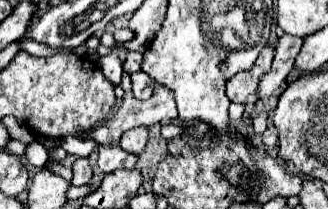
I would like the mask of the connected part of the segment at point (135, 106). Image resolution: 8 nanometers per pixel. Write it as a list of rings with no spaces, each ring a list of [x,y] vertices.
[[[126,72],[122,73],[120,85],[125,92],[121,107],[117,109],[117,113],[113,113],[113,117],[109,117],[107,121],[103,121],[103,125],[99,125],[97,129],[91,129],[89,133],[85,133],[87,139],[93,139],[93,141],[97,141],[97,143],[101,143],[101,145],[115,145],[115,143],[119,141],[119,137],[121,137],[125,131],[133,129],[133,127],[141,127],[141,125],[147,127],[147,125],[153,125],[153,123],[169,123],[169,121],[173,121],[173,119],[177,117],[175,97],[173,97],[173,93],[171,93],[169,89],[165,89],[163,85],[157,83],[157,85],[155,85],[155,93],[153,93],[147,101],[139,101],[139,99],[135,99],[133,96],[130,74]]]

